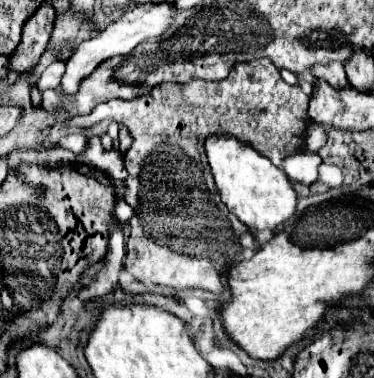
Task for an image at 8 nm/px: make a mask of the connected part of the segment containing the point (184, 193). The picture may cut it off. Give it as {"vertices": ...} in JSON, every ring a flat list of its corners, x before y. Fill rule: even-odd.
{"vertices":[[256,59,250,63,236,63,224,81,196,79,188,85,160,83,146,95,100,103,92,113,64,121,68,127,88,129,98,123,98,119,108,117,126,125,134,137,134,143,128,149,128,157,124,157,128,171,126,183,130,187,126,201,136,211,130,219,132,235,128,239,124,269,144,283,164,285,172,289,204,289,210,293,222,293,228,285,226,275,222,273,226,273,228,265,232,265,234,251,240,251,242,245,238,239,240,235,248,233,248,227,240,223,220,201,220,193,214,187,212,173,204,157,204,141,212,133,228,133,256,147,260,153,264,151,264,157,268,157,276,167,282,167,282,161,288,155,298,153,304,145,302,137,306,137,304,133,310,123,308,101,310,97,298,85,288,85,282,79,280,69,272,65,272,61],[132,241,148,241,148,245,132,245]]}

